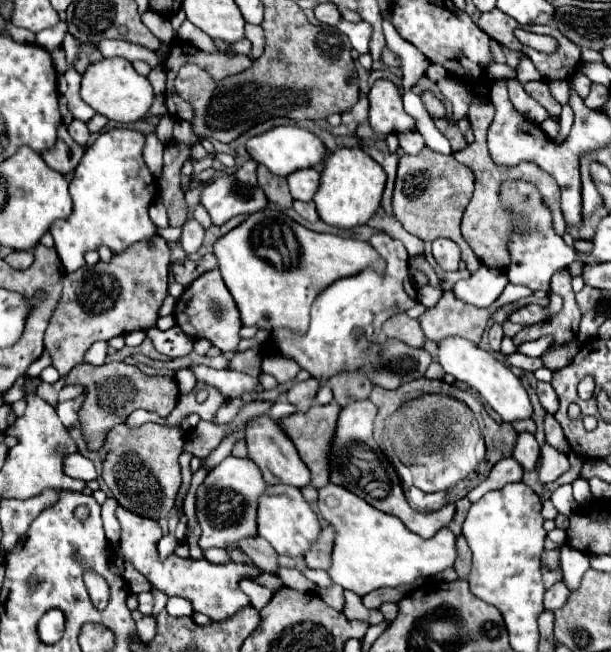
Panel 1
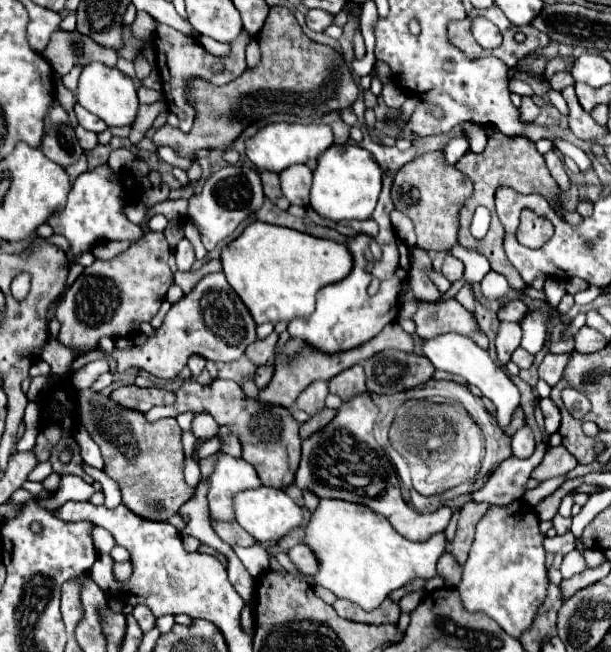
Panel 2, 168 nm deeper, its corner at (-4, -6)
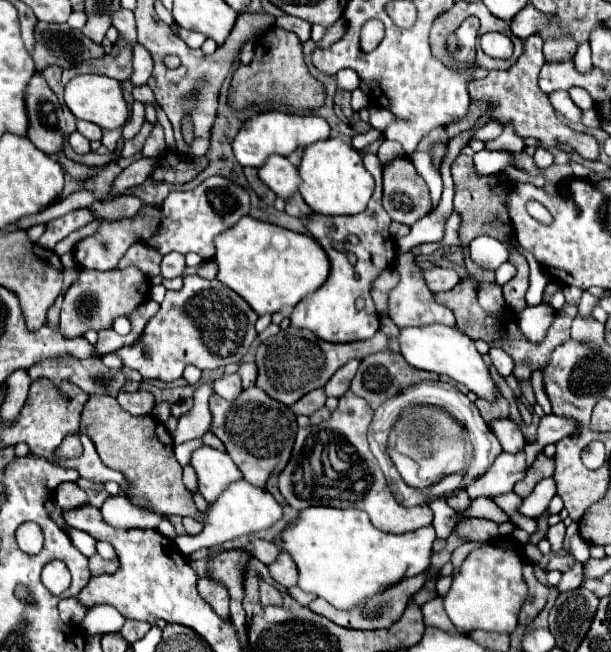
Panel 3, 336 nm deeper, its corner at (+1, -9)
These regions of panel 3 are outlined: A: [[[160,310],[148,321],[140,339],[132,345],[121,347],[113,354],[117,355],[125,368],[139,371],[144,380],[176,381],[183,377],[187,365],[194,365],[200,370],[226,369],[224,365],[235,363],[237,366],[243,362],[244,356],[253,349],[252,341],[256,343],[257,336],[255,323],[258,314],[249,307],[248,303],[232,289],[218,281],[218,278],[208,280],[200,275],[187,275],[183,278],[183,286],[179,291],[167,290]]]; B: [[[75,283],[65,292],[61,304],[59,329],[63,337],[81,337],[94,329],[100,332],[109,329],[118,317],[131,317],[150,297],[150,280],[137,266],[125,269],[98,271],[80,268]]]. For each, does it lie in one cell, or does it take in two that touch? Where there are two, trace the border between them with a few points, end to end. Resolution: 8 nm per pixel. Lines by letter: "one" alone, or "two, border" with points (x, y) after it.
A: one
B: one

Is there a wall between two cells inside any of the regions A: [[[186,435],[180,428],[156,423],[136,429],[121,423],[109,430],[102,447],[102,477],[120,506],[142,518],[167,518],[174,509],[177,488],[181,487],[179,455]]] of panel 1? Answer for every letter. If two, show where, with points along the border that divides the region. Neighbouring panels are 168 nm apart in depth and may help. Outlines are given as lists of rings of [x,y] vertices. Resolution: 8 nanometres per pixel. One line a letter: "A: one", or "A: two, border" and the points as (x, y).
A: one

